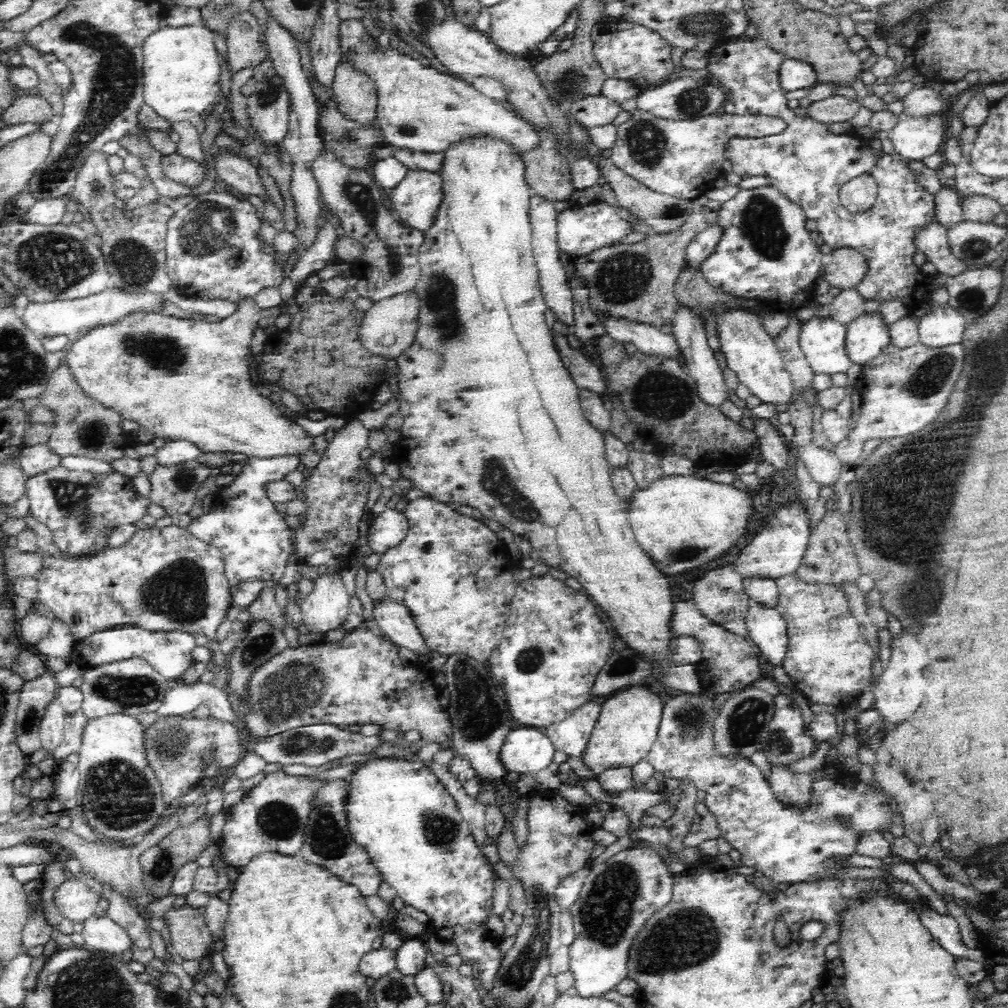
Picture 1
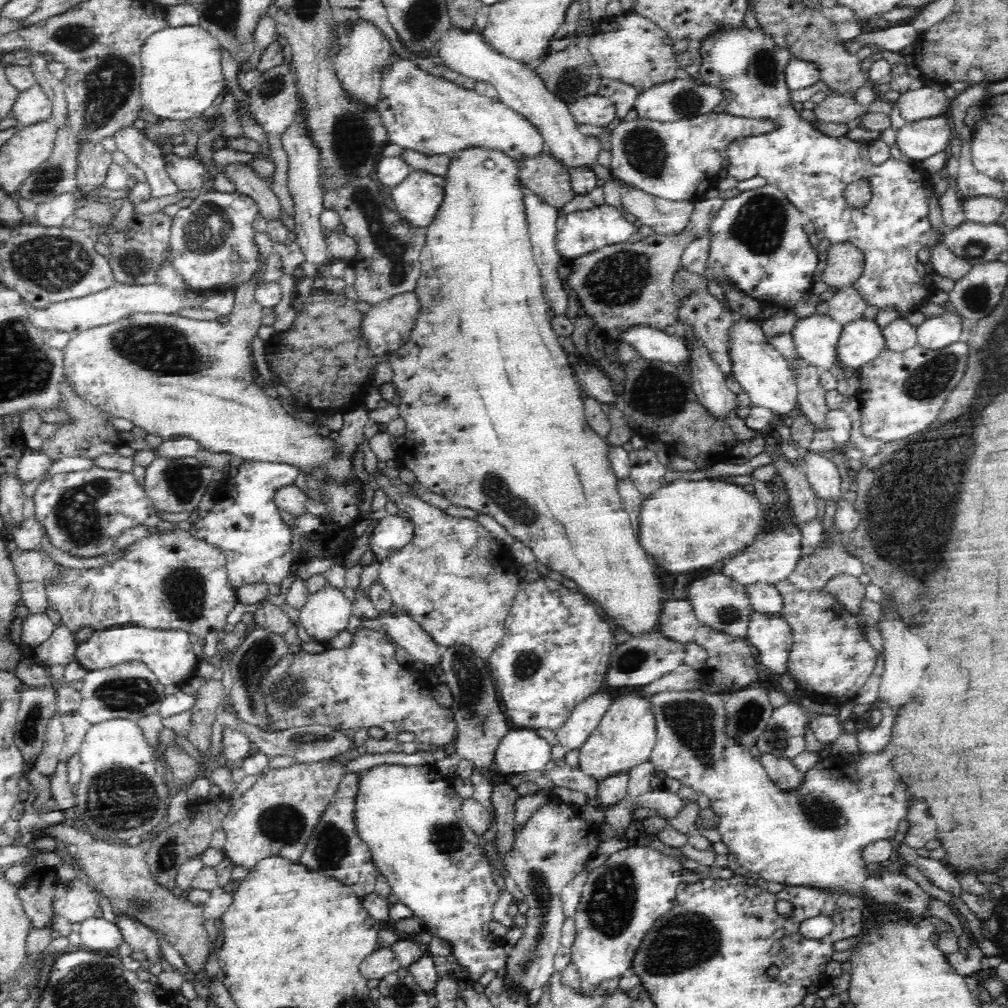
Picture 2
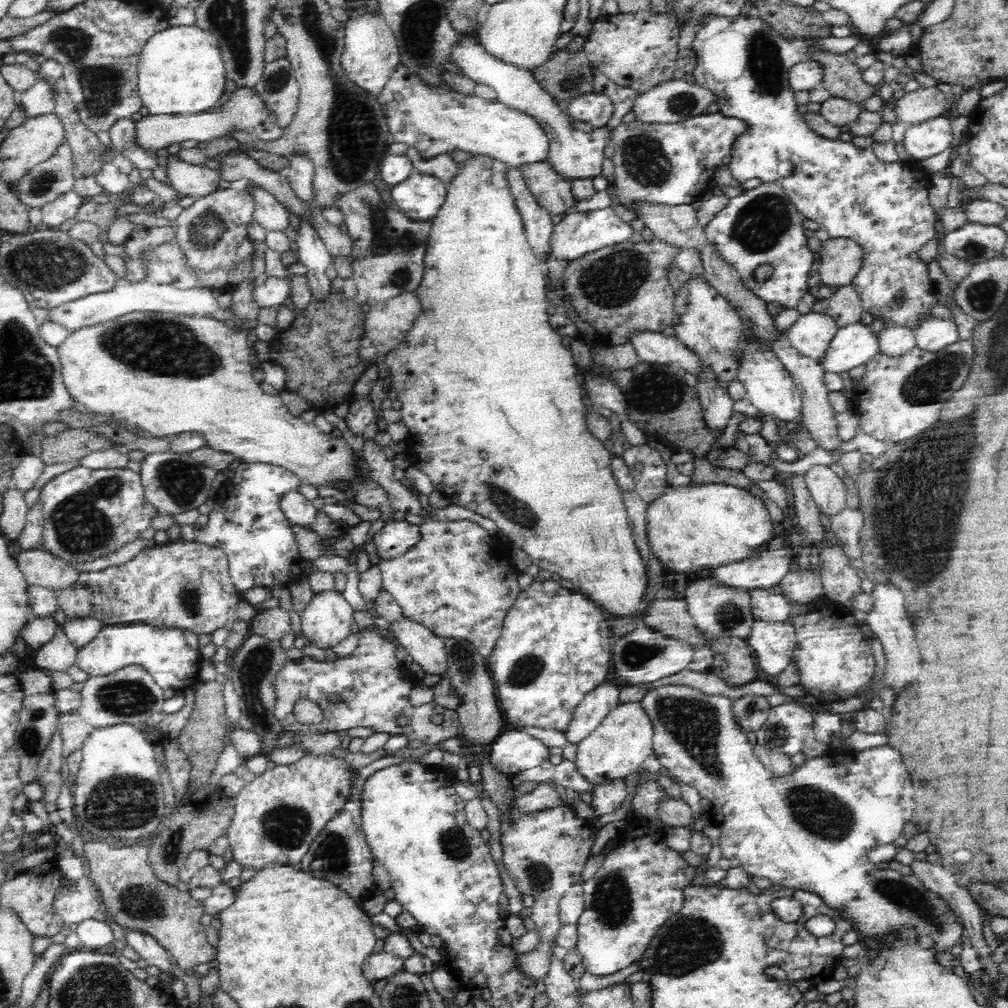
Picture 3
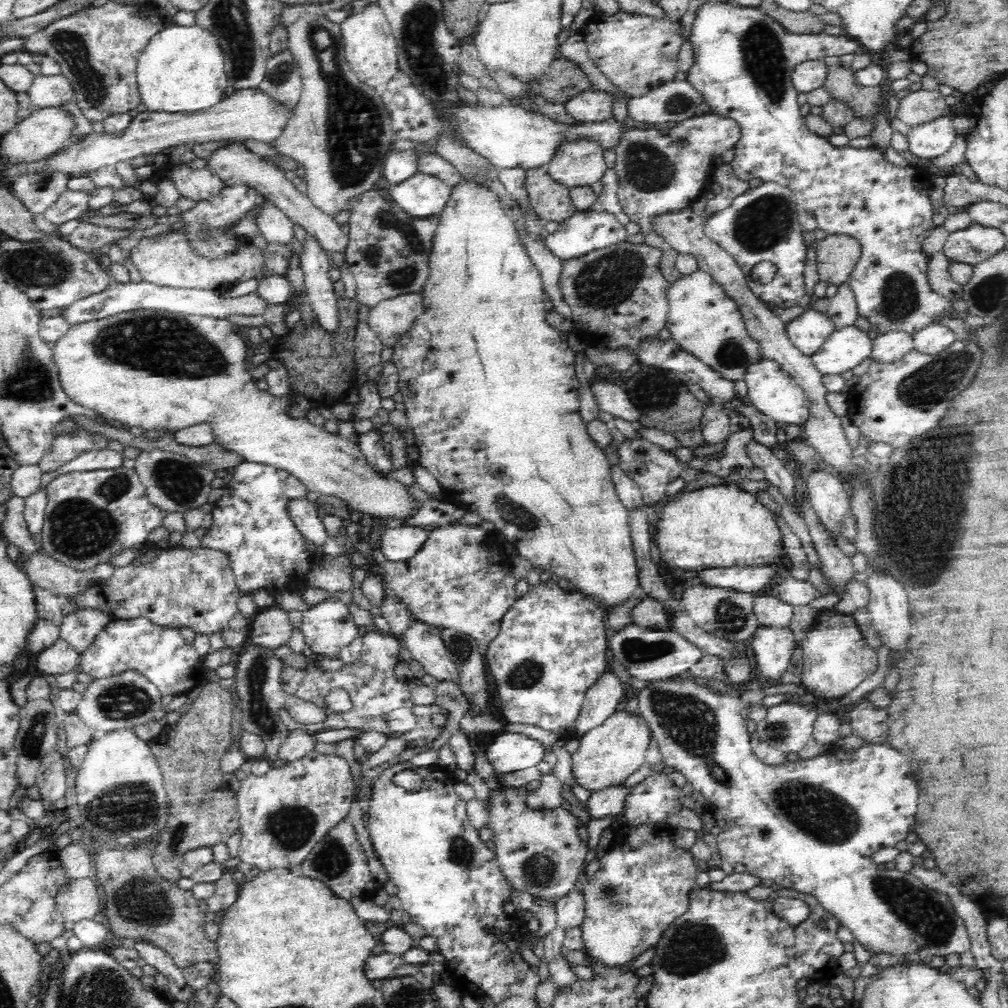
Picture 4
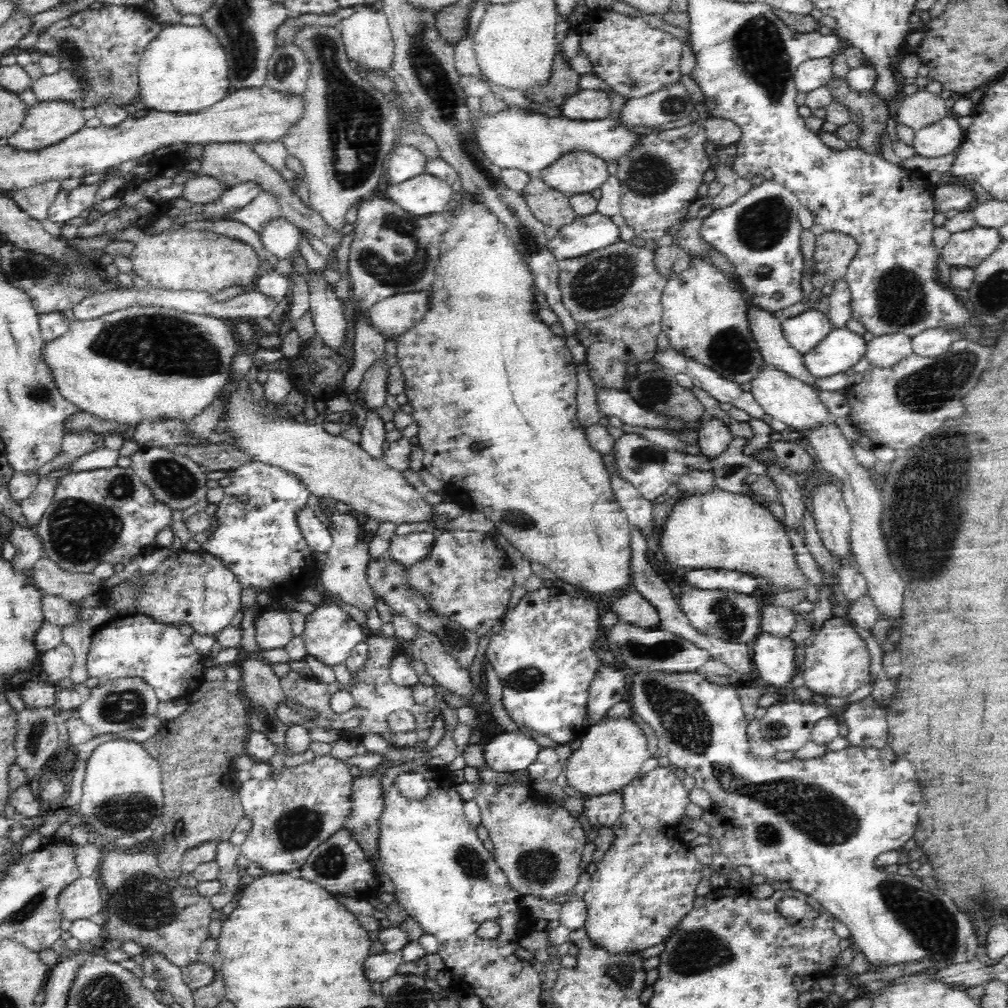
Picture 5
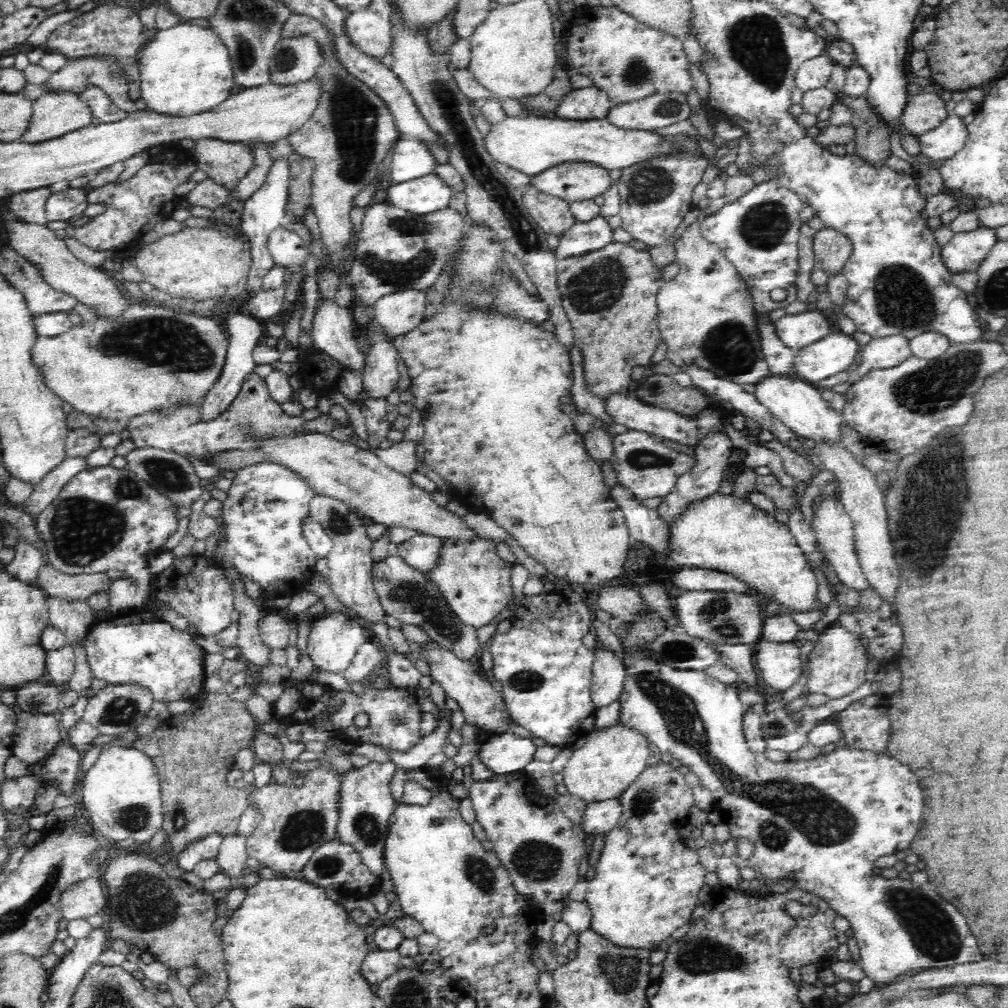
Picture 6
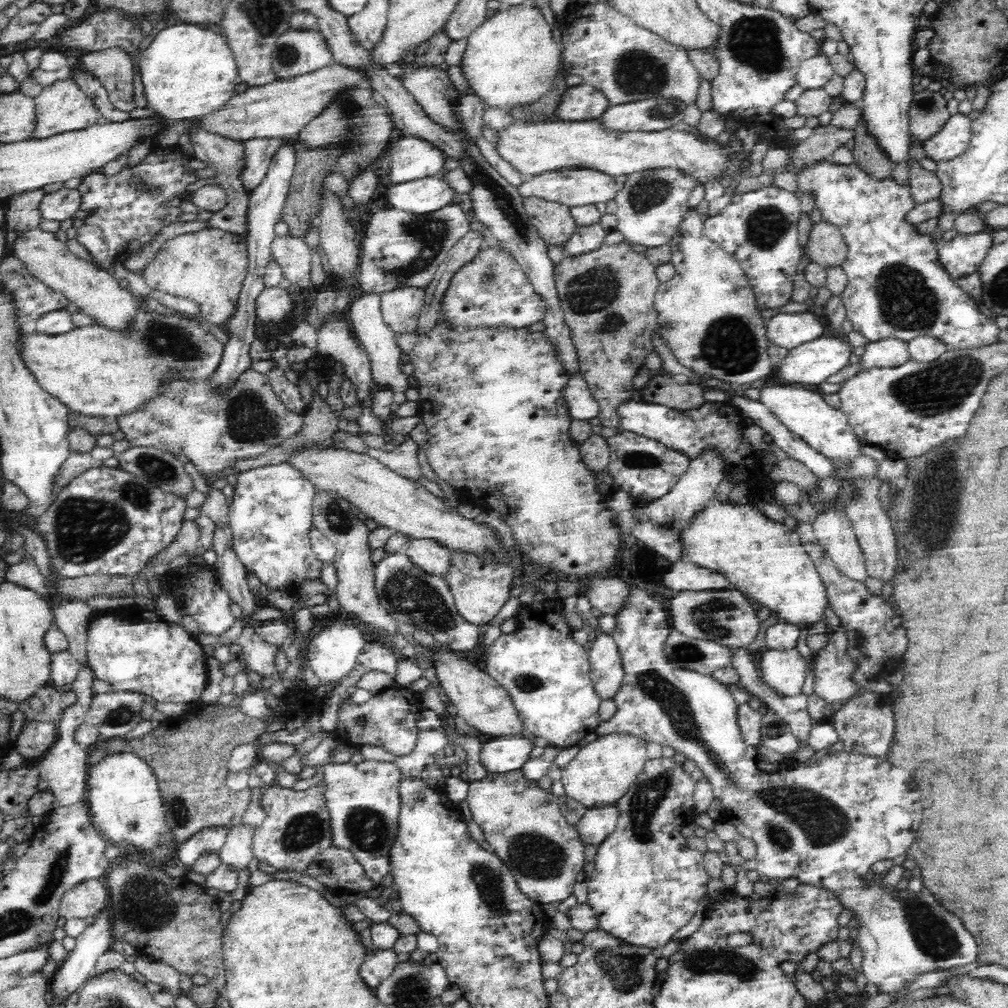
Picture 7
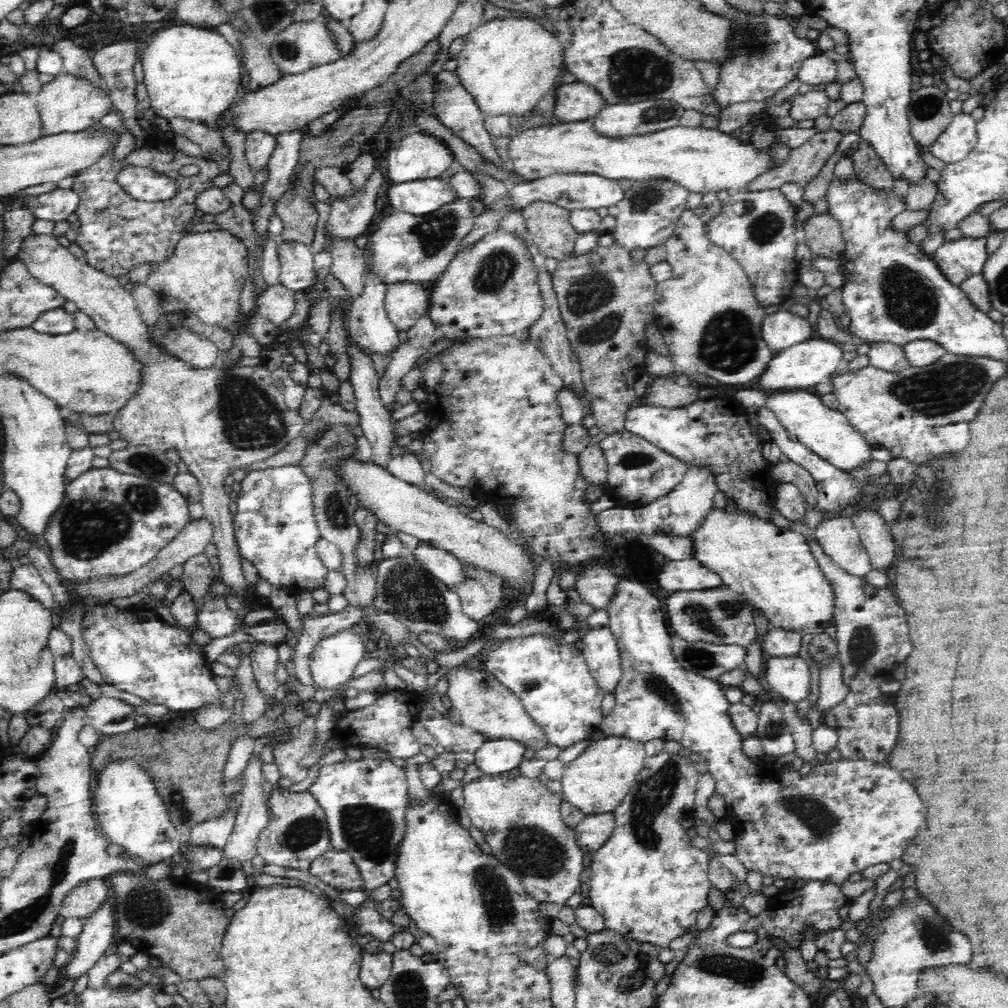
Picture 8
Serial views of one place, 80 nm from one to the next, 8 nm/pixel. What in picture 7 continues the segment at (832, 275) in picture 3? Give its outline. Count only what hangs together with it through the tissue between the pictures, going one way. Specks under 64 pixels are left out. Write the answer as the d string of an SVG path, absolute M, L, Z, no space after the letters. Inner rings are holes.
M821 219L812 225L808 237L807 252L811 262L834 268L841 267L846 262L849 247L837 226Z

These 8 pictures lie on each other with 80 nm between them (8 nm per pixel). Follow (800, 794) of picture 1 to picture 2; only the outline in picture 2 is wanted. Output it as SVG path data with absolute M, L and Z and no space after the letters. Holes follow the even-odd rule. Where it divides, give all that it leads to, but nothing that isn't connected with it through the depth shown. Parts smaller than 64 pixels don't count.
M760 753L759 760L765 768L769 779L784 792L794 792L804 784L806 773L798 771L790 760L777 758L771 754Z

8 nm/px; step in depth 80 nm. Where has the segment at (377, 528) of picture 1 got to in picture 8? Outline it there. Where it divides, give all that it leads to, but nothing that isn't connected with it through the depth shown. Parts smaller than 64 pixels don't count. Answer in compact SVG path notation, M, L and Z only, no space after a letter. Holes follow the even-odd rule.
M420 541L412 553L428 573L436 580L444 582L452 590L455 590L458 584L462 584L461 563L446 549Z

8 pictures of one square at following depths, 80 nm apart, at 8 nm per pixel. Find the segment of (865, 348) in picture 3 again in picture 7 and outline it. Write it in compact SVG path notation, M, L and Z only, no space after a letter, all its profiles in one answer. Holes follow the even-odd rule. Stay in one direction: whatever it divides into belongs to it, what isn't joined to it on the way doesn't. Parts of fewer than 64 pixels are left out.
M821 336L818 340L790 349L784 362L780 364L780 370L772 373L770 377L782 381L782 383L803 384L817 388L829 376L840 372L853 360L855 360L855 356L850 343L848 344L846 340L842 340L838 336Z

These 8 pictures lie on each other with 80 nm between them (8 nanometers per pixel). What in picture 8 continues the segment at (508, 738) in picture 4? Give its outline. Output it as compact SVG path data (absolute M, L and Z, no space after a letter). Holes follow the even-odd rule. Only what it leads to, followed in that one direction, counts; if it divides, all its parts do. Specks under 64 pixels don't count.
M487 740L475 752L473 767L495 775L516 770L523 761L526 745L514 740Z

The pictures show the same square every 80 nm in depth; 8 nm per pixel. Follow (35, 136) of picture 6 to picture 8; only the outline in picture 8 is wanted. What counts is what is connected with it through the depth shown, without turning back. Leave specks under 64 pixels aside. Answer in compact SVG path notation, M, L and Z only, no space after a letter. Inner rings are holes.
M69 74L56 76L51 82L43 84L35 99L42 121L42 137L90 129L110 112L110 108L114 108L107 88L100 90L93 84Z

